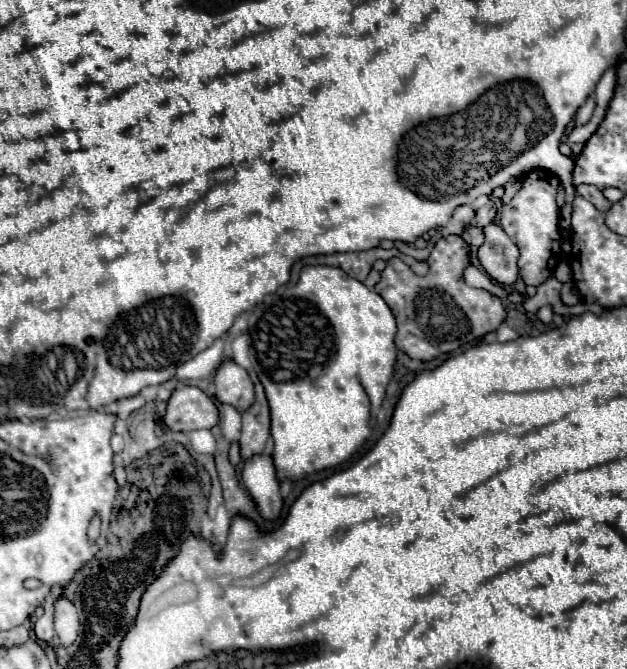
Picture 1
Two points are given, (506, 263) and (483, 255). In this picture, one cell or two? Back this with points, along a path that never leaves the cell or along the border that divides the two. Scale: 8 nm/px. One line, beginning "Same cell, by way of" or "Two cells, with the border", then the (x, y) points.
Same cell, by way of (495, 259)

